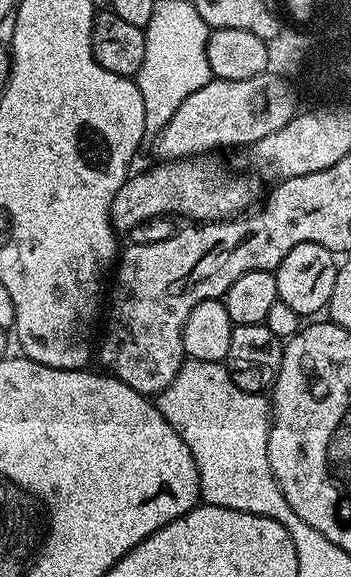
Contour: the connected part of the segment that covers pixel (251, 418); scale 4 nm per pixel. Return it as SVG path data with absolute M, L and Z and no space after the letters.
M188 360L174 380L155 397L154 403L162 418L178 430L182 442L190 446L190 454L194 454L203 503L274 518L274 522L286 526L294 538L294 546L301 550L307 550L311 544L329 547L326 537L294 514L270 470L268 439L272 410L267 395L234 386L232 374L223 363Z

